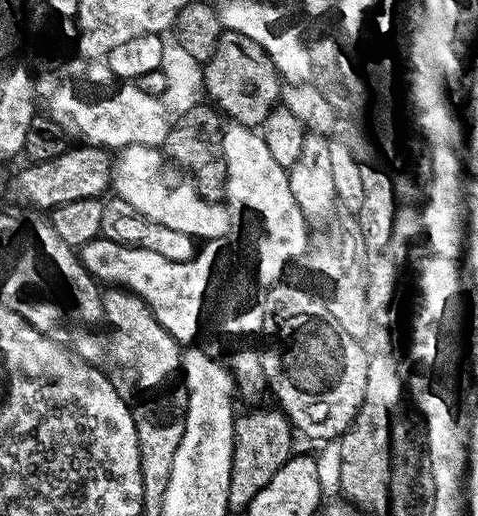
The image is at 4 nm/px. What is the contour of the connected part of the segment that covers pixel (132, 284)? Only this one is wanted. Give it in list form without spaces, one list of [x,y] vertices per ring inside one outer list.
[[[98,237],[80,247],[79,256],[82,265],[98,284],[116,285],[118,288],[132,291],[149,306],[159,325],[163,325],[163,329],[167,329],[171,337],[175,337],[182,345],[189,345],[196,340],[193,338],[201,327],[205,298],[217,283],[217,271],[225,267],[221,246],[223,246],[222,240],[211,239],[202,246],[205,247],[202,251],[200,248],[194,254],[192,259],[167,261],[167,257],[159,257],[159,253],[151,253],[151,249],[126,247],[110,239]]]

